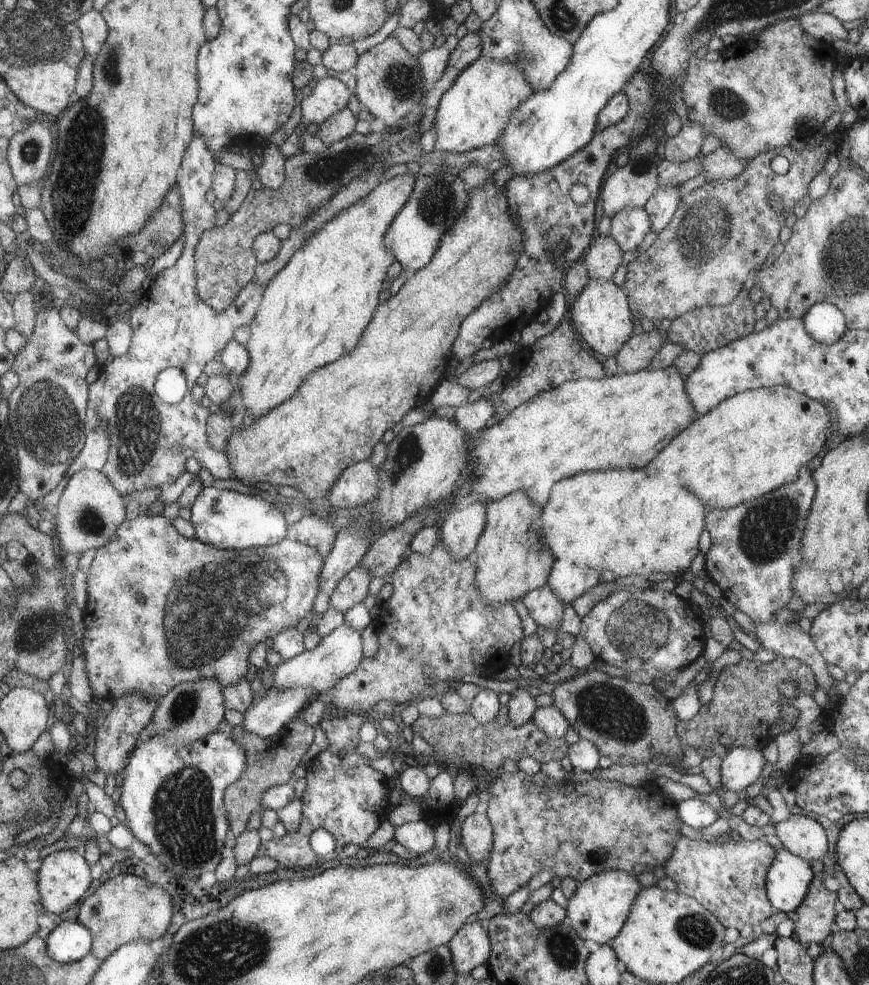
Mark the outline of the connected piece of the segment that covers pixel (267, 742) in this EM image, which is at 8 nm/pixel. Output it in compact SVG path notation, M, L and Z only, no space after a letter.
M300 712L294 715L276 735L262 738L249 733L240 725L233 725L232 736L245 749L248 762L243 775L225 790L225 805L229 811L227 846L230 848L233 848L236 839L246 830L246 823L250 815L262 808L262 795L273 786L293 782L294 772L302 768L300 760L314 740L314 727L301 719Z

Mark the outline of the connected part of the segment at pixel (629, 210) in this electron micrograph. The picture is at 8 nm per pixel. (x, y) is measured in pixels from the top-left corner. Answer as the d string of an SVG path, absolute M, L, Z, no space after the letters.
M626 207L611 218L611 229L609 230L609 234L619 242L624 252L634 251L650 231L651 224L644 207Z

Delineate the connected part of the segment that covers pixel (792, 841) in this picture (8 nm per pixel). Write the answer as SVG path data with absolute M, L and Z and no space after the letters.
M790 815L775 826L782 848L804 860L822 859L828 850L824 827L810 816Z

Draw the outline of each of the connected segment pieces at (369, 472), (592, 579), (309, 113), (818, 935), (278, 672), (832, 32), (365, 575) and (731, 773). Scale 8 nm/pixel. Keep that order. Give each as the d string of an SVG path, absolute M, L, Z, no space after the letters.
M358 461L345 468L330 488L326 502L332 507L350 508L372 500L378 494L377 468L368 461Z
M560 559L553 562L548 586L564 604L572 604L598 584L600 573Z
M334 77L319 80L311 94L302 100L301 113L311 123L321 125L337 112L344 111L350 100L350 90Z
M819 877L811 880L807 895L795 910L794 937L806 948L812 942L826 944L833 933L832 922L839 909L837 893L830 891Z
M342 624L336 627L329 636L321 638L320 644L313 651L304 651L293 659L284 661L274 668L272 687L279 691L307 688L319 693L328 693L338 682L357 670L363 659L362 633L351 626Z
M818 10L802 15L797 21L802 30L816 40L832 44L835 40L847 38L848 32L844 29L843 22L830 13Z
M361 567L353 568L339 583L332 593L331 606L344 614L353 606L362 603L368 596L369 584L372 580L370 573Z
M731 748L727 756L721 759L722 788L739 793L758 778L765 777L768 767L763 748Z

